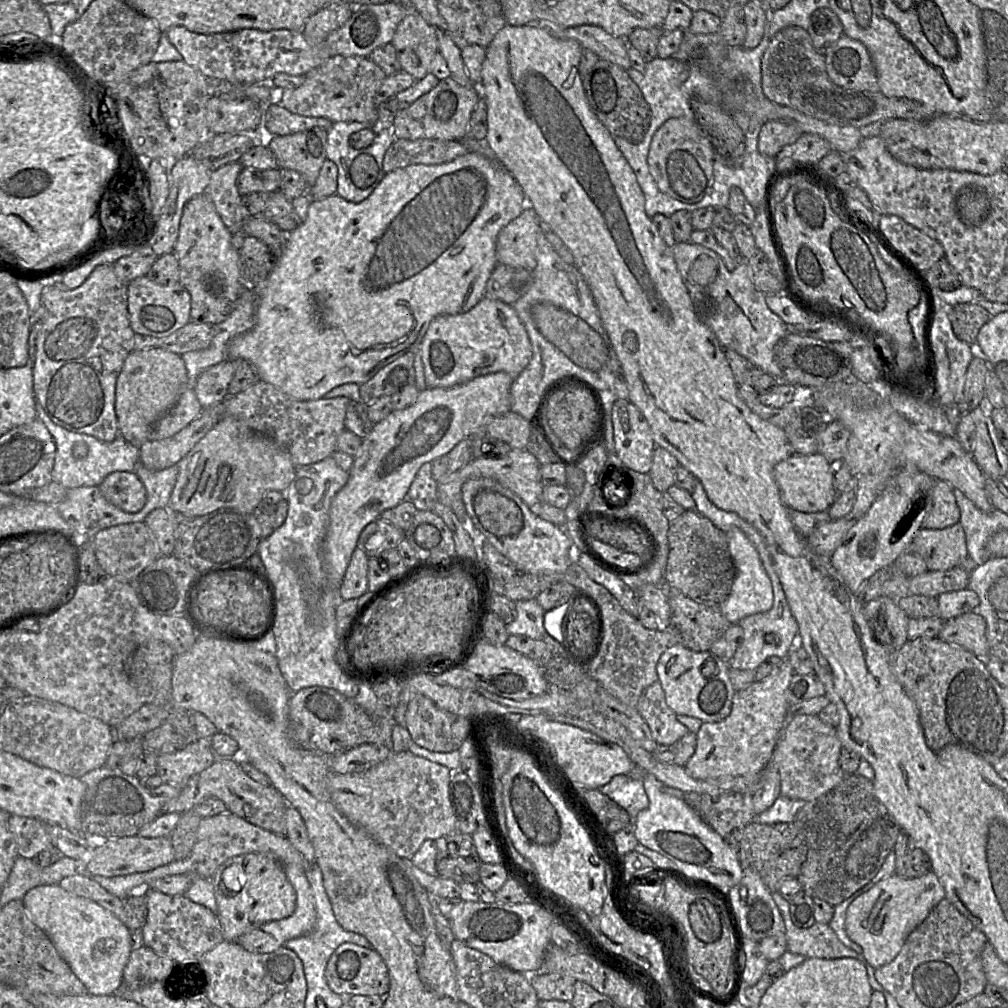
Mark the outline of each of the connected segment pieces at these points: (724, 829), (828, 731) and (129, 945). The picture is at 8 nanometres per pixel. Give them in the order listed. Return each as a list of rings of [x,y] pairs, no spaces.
[[[686,792],[684,801],[722,838],[755,819],[751,793],[724,792],[717,796]]]
[[[818,715],[793,716],[782,729],[770,761],[780,775],[781,796],[809,802],[839,785],[846,776],[839,765],[841,749],[836,728],[824,723]]]
[[[59,884],[39,885],[30,889],[22,898],[22,903],[31,921],[48,936],[58,954],[85,985],[88,994],[112,995],[119,990],[123,983],[123,972],[130,954],[140,944],[140,931],[130,931],[109,910],[90,899],[67,892]]]

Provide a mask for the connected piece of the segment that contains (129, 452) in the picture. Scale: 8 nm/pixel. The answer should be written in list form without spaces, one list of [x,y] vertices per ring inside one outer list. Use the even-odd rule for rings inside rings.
[[[36,404],[36,409],[37,418],[44,423],[56,444],[56,455],[52,471],[53,481],[61,484],[66,489],[75,489],[87,486],[99,486],[113,472],[135,471],[136,465],[140,461],[140,448],[132,445],[122,435],[118,435],[111,442],[101,441],[91,435],[72,432],[56,425],[50,420],[39,404]],[[80,441],[87,444],[88,454],[83,459],[76,459],[73,456],[72,448],[75,443]]]

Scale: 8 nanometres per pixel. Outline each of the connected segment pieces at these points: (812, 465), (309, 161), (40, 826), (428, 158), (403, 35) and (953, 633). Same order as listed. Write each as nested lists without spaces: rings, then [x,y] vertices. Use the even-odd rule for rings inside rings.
[[[793,453],[774,467],[774,478],[783,503],[790,509],[803,513],[825,512],[834,502],[834,469],[822,454],[801,455]]]
[[[314,127],[294,134],[266,137],[266,146],[274,154],[278,169],[297,171],[311,187],[327,159],[327,131]]]
[[[11,814],[8,825],[15,837],[18,856],[33,858],[53,846],[46,823],[41,820]]]
[[[396,140],[385,152],[383,170],[390,173],[413,164],[439,165],[470,152],[460,141]]]
[[[414,9],[398,24],[392,44],[400,70],[420,80],[430,73],[429,66],[438,52],[435,30]]]
[[[968,612],[945,621],[938,638],[946,643],[962,647],[981,659],[989,657],[986,621],[975,612]]]

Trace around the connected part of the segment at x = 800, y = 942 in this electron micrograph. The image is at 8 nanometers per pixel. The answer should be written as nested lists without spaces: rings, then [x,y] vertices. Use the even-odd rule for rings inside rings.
[[[778,891],[772,892],[772,897],[783,917],[788,951],[802,954],[807,958],[854,958],[865,965],[861,953],[844,945],[829,923],[816,922],[809,928],[797,927],[790,914],[790,904]]]

